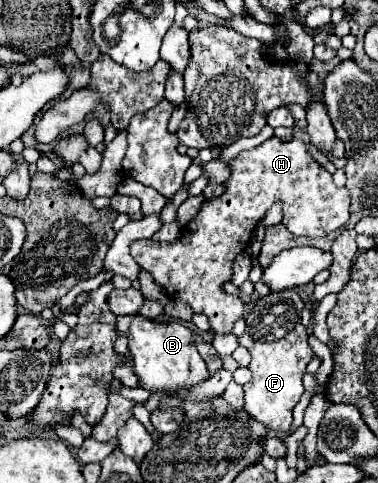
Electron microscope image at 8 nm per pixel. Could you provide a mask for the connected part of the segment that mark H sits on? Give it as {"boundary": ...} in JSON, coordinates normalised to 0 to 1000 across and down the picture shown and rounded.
{"boundary":[[[720,284],[661,313],[640,313],[624,329],[608,333],[608,346],[614,346],[614,366],[593,379],[598,400],[587,408],[540,416],[529,441],[481,474],[481,487],[466,499],[423,503],[423,499],[402,499],[402,495],[370,495],[344,507],[349,536],[381,561],[392,561],[407,573],[407,582],[455,619],[497,627],[513,648],[550,652],[556,677],[566,689],[608,689],[619,665],[630,665],[646,652],[646,631],[635,627],[635,619],[624,611],[593,607],[593,586],[614,578],[614,545],[619,545],[624,528],[651,520],[677,466],[688,462],[688,453],[698,449],[698,441],[714,433],[714,424],[725,416],[751,420],[751,458],[746,462],[783,491],[794,491],[794,487],[857,491],[857,487],[899,474],[926,449],[921,391],[884,383],[878,362],[857,346],[847,346],[847,337],[820,321],[820,313],[799,288],[778,284],[751,296],[735,284]]]}

